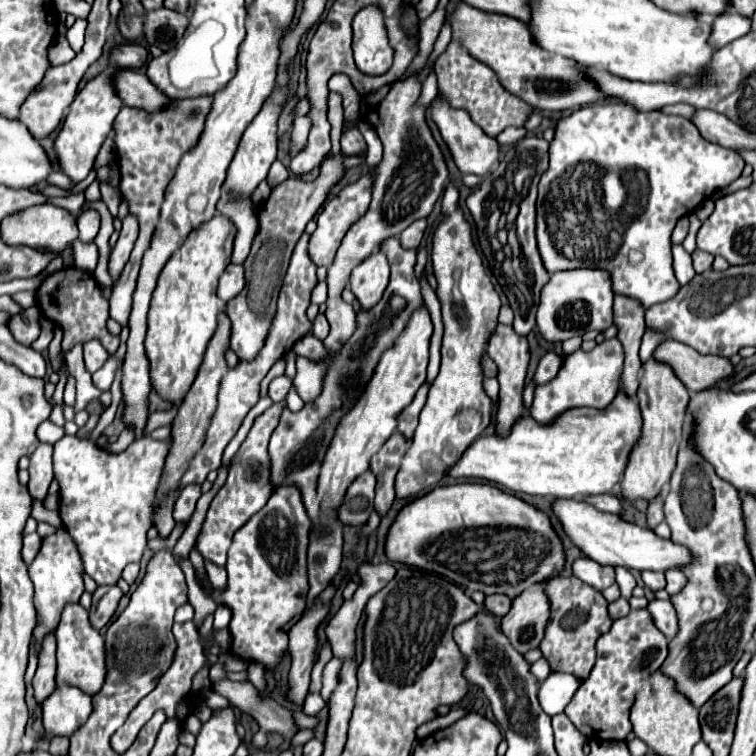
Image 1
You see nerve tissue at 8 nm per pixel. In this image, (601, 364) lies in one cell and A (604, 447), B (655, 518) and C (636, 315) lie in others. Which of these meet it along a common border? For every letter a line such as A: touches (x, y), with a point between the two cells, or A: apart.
A: touches (568, 409)
B: apart
C: touches (623, 361)

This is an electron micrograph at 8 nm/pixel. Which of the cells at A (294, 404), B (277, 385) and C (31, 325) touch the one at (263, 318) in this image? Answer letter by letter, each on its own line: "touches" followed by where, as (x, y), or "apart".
A: apart
B: apart
C: apart

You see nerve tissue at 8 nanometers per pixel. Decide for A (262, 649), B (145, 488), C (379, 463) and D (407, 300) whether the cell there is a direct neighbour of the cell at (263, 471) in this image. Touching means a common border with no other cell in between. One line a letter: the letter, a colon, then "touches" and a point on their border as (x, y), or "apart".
A: touches (244, 524)
B: apart
C: apart
D: touches (267, 448)

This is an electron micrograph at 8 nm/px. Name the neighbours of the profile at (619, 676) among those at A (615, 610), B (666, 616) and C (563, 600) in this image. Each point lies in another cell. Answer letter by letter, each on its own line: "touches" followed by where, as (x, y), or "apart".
A: touches (623, 615)
B: touches (656, 625)
C: touches (595, 650)

